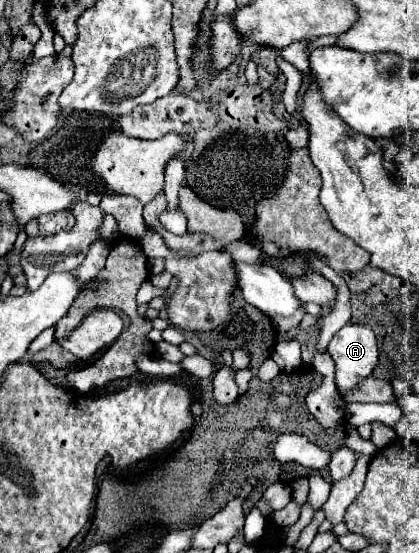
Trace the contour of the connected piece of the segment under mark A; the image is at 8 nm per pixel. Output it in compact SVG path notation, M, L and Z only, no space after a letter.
M346 324L330 340L328 352L336 362L336 388L340 394L370 376L378 362L376 336L366 324Z

